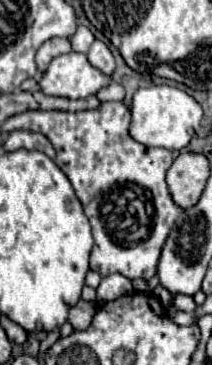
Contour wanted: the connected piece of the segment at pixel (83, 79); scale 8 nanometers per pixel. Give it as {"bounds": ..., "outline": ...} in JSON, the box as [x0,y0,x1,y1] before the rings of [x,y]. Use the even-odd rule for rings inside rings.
{"bounds":[38,51,110,99],"outline":[[[72,51],[54,57],[48,69],[40,75],[38,85],[46,95],[80,99],[96,95],[96,91],[106,87],[110,81],[110,77],[102,75],[88,63],[86,55]]]}

